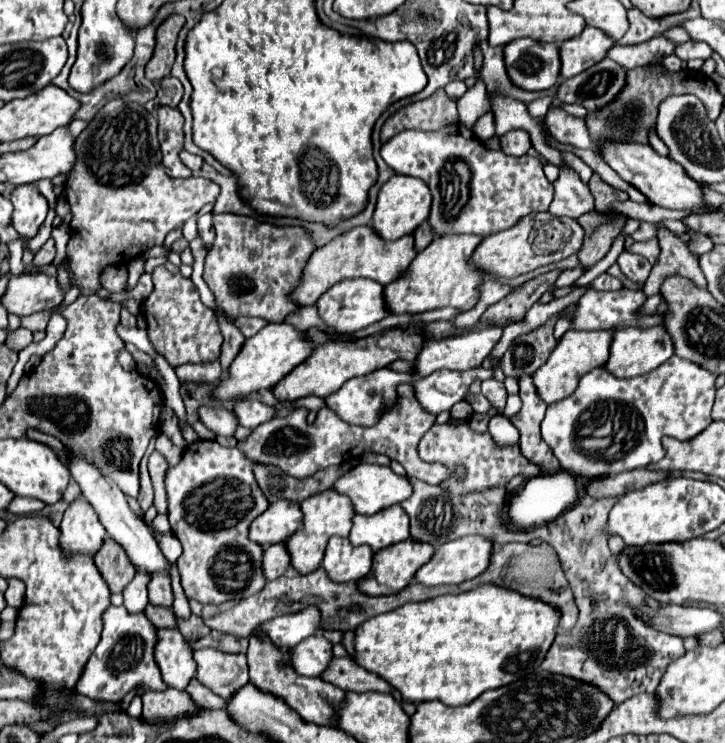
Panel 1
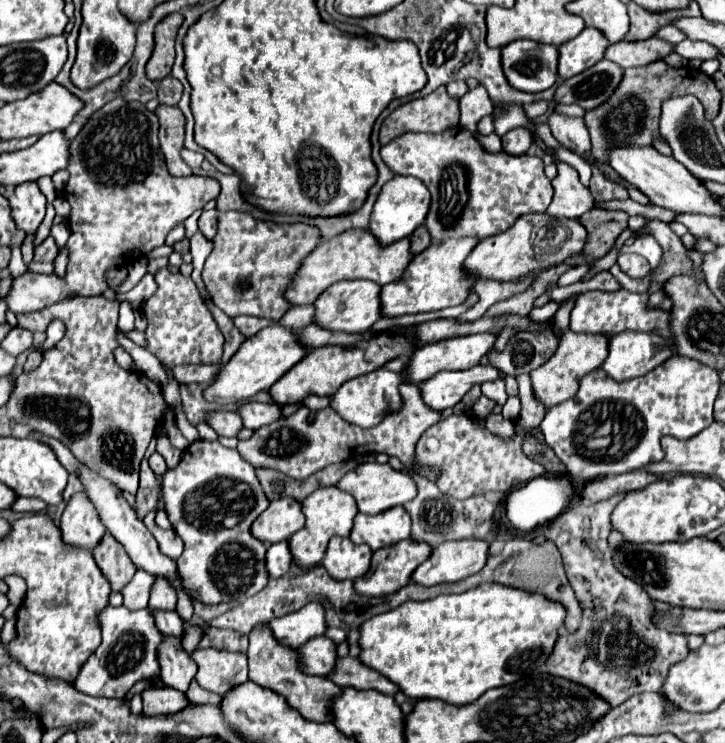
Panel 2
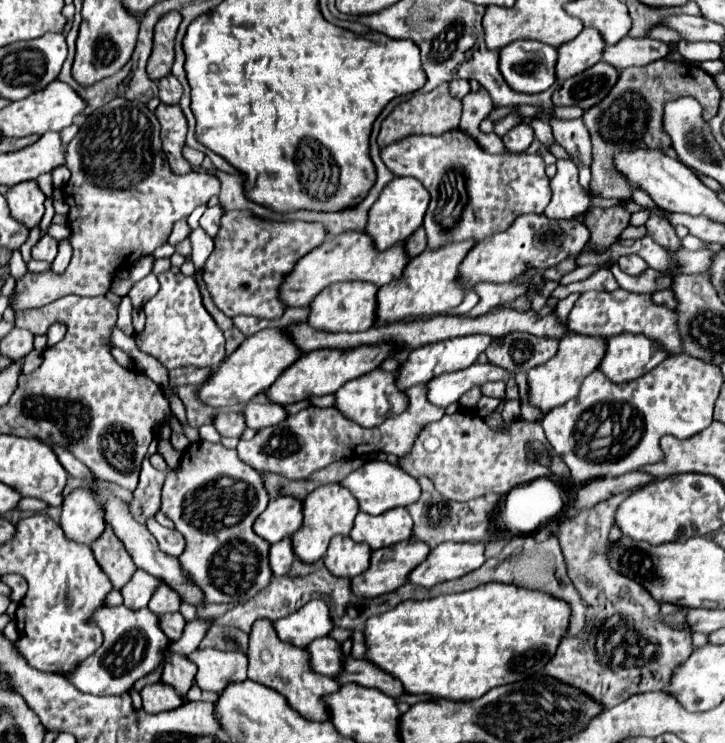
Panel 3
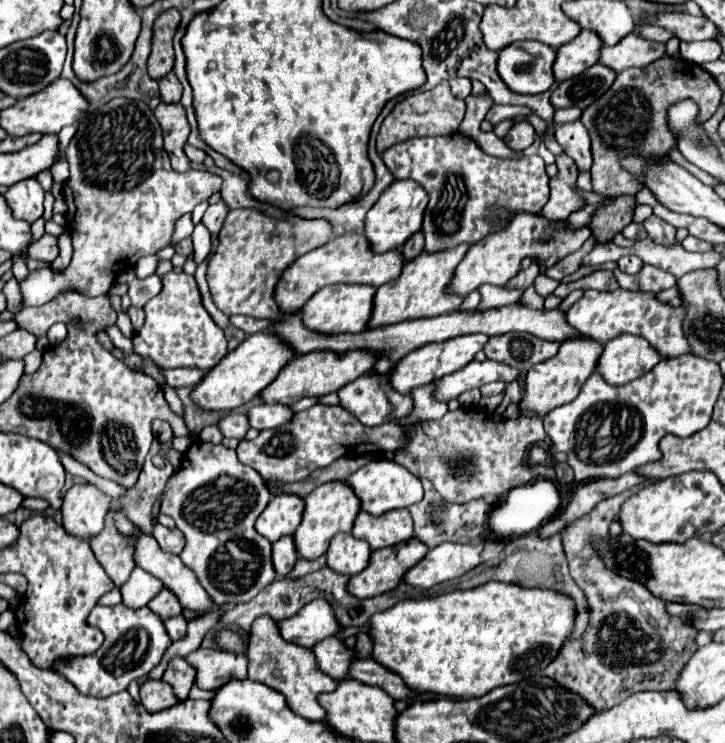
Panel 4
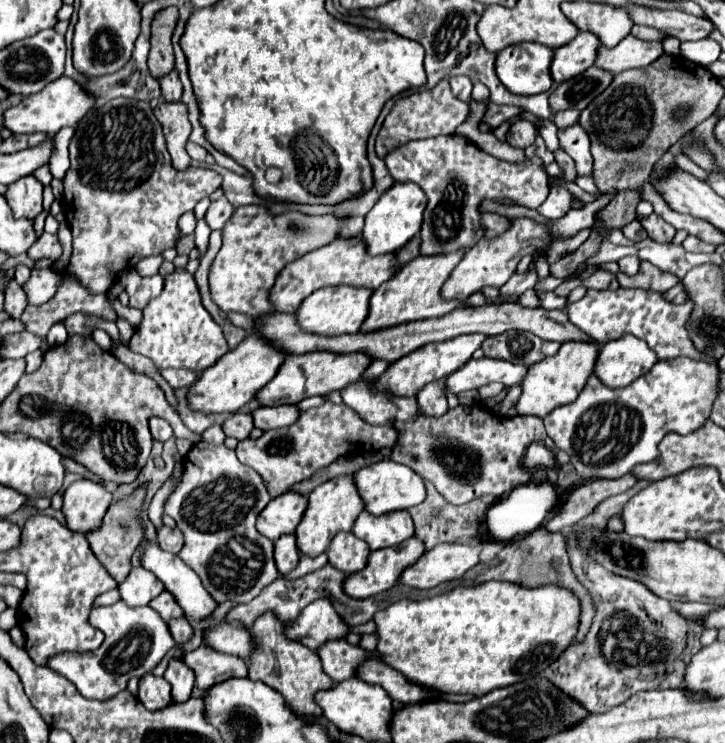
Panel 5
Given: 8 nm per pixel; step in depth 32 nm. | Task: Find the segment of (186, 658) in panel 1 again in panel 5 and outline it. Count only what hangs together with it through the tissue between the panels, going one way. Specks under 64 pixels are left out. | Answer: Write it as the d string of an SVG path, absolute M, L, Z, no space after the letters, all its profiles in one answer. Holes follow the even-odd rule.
M172 658L166 672L164 680L170 682L172 686L172 698L174 702L184 702L190 698L190 692L194 688L194 672L184 664L182 658Z

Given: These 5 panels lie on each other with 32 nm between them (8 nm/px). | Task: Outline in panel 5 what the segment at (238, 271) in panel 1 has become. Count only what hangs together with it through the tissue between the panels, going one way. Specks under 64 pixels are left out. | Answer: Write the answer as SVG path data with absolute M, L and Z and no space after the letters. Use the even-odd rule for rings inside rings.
M264 206L236 208L222 228L222 246L210 266L212 300L226 314L240 312L260 318L276 312L270 302L270 290L280 270L298 256L338 238L338 226L340 222L334 216L306 216L300 212L272 216Z

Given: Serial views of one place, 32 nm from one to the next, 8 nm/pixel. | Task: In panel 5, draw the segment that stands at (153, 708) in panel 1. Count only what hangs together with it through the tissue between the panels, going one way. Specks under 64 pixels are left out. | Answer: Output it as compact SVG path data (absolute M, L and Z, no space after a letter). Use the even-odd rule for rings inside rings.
M152 674L140 680L138 696L140 696L140 702L152 712L162 710L174 702L170 694L170 684L164 678L154 678Z

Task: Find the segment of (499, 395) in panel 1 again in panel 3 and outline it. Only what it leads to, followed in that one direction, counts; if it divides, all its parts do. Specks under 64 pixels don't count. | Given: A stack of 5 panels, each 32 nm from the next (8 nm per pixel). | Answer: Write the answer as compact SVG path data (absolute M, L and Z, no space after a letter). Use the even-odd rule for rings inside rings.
M498 380L498 382L488 382L488 384L482 386L482 394L484 394L484 396L498 398L500 402L504 402L504 400L506 400L506 392L504 392L504 388L506 388L506 384L504 384L502 380Z

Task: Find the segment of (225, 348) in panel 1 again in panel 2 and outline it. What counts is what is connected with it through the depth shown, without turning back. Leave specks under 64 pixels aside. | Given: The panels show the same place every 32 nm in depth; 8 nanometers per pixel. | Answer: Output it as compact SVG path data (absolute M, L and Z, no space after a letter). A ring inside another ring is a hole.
M208 302L208 308L212 310L214 320L218 322L218 326L222 328L222 334L224 334L224 338L226 338L226 342L224 342L224 356L222 356L222 364L226 364L226 362L236 354L236 350L240 348L240 344L244 342L244 336L242 336L242 332L234 326L232 318L228 318L220 308L216 308L216 306L210 304L210 302Z

